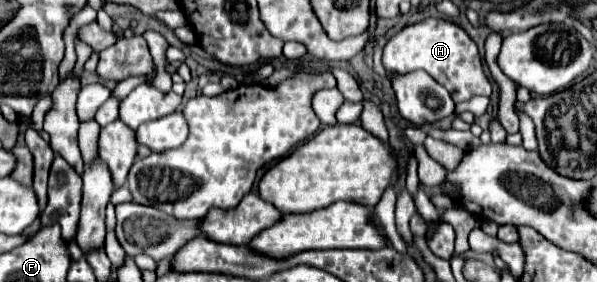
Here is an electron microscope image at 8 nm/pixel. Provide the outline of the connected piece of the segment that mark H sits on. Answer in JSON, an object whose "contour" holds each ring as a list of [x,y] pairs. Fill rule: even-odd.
{"contour":[[[425,19],[391,37],[383,49],[383,67],[387,73],[399,75],[423,69],[451,93],[455,103],[469,101],[475,95],[491,95],[493,91],[475,41],[459,25],[445,19]]]}

